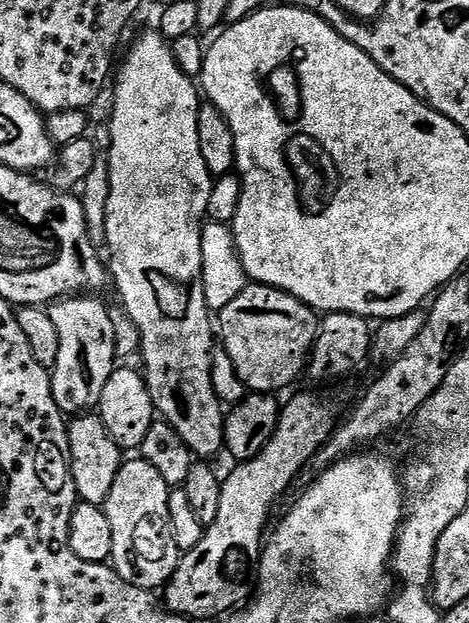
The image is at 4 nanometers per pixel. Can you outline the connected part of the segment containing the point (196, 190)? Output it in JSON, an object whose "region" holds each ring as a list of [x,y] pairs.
{"region":[[[159,30],[148,31],[128,51],[124,64],[119,64],[114,75],[114,113],[110,124],[112,144],[108,147],[108,200],[104,203],[104,235],[108,238],[110,259],[110,275],[114,280],[114,287],[120,290],[120,299],[124,302],[124,311],[132,318],[134,326],[140,330],[140,351],[144,354],[142,374],[148,382],[152,404],[156,406],[159,418],[169,423],[182,441],[192,450],[193,456],[212,457],[208,455],[221,454],[224,446],[224,416],[225,408],[214,393],[214,381],[210,377],[212,368],[212,352],[214,350],[214,319],[204,296],[204,282],[202,281],[202,233],[208,219],[208,202],[214,176],[206,169],[206,161],[202,161],[202,149],[198,145],[198,113],[202,106],[202,95],[194,84],[193,76],[186,74],[172,56],[169,40],[165,39]]]}

